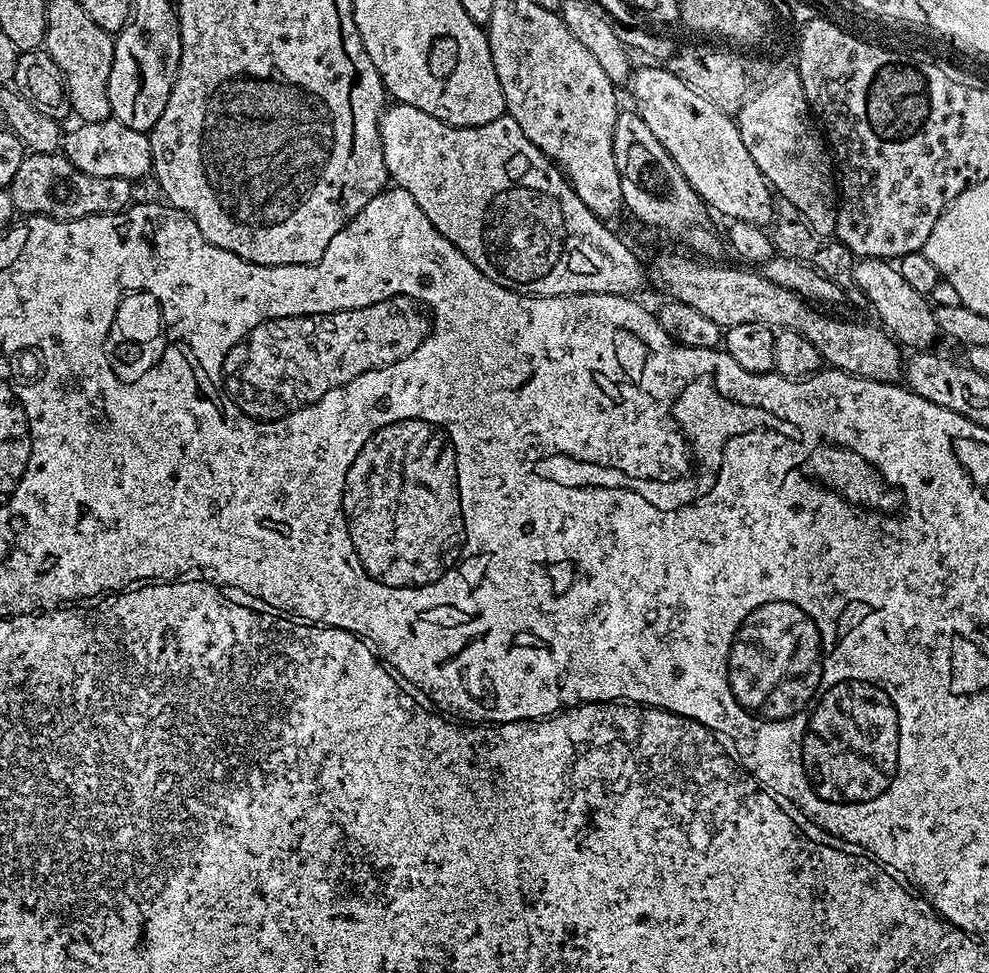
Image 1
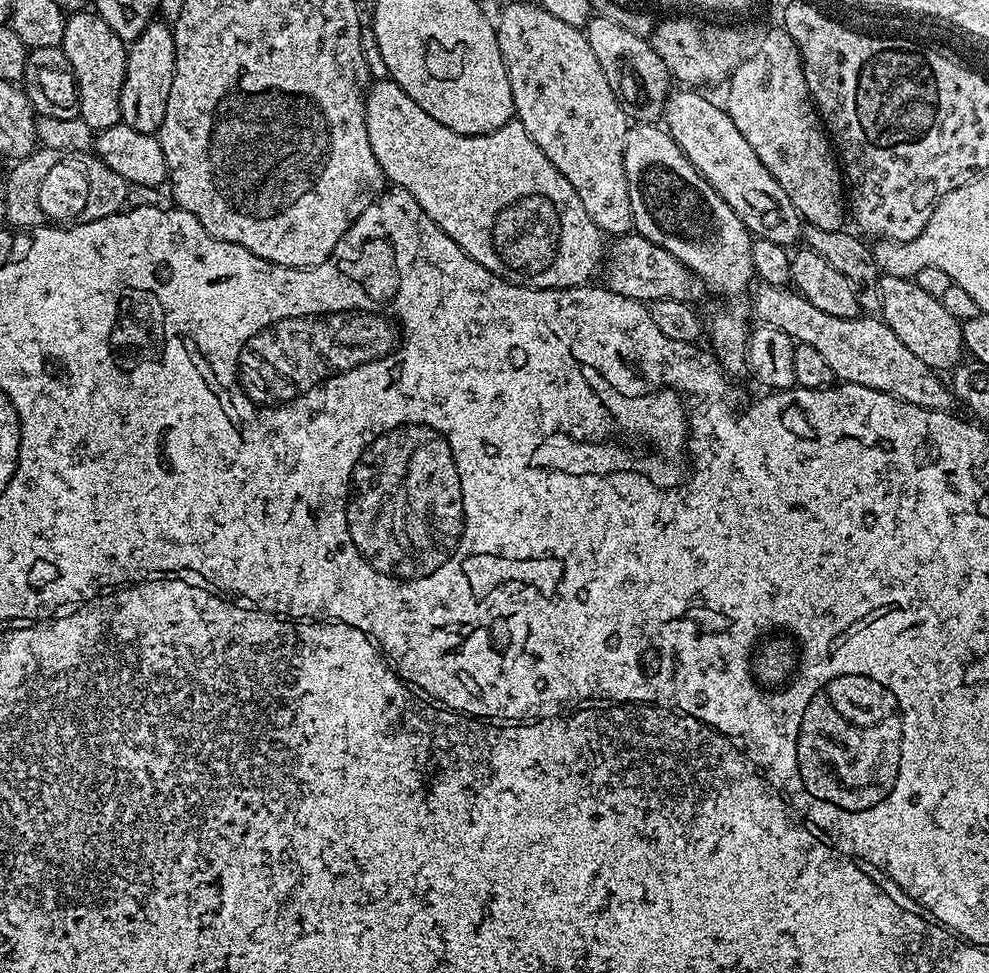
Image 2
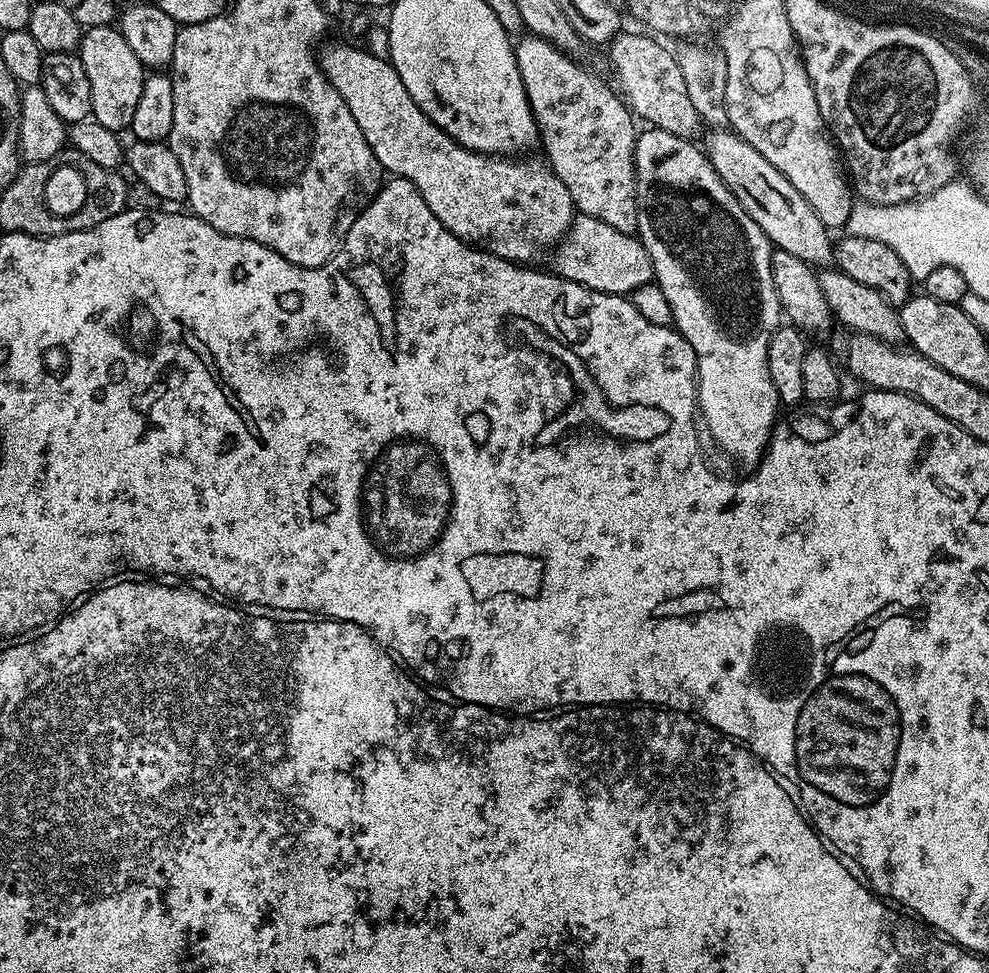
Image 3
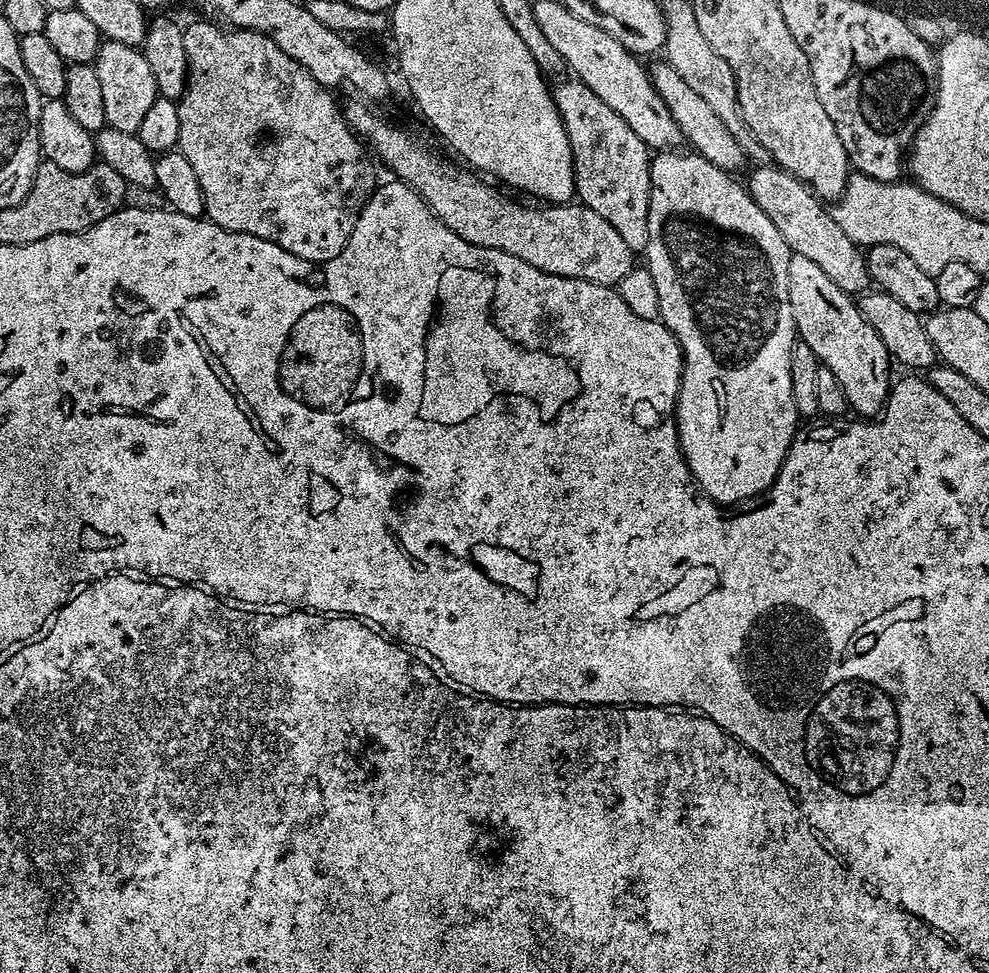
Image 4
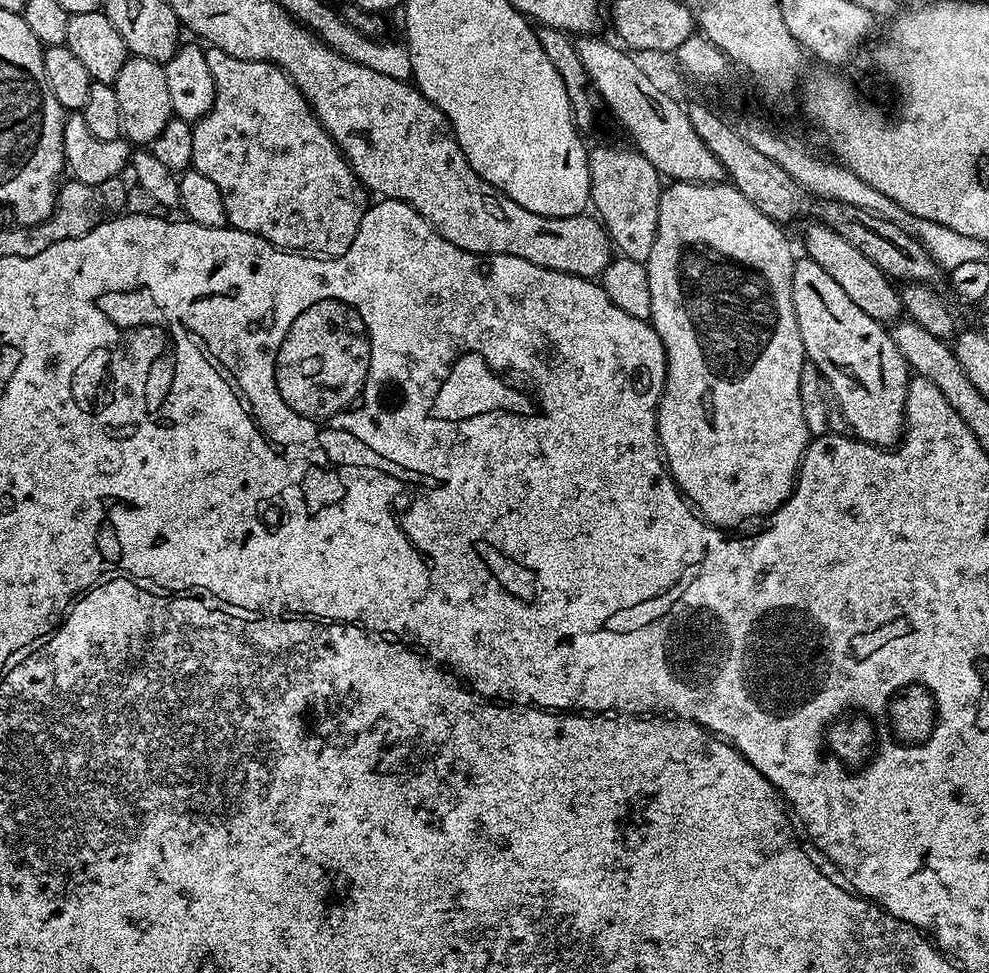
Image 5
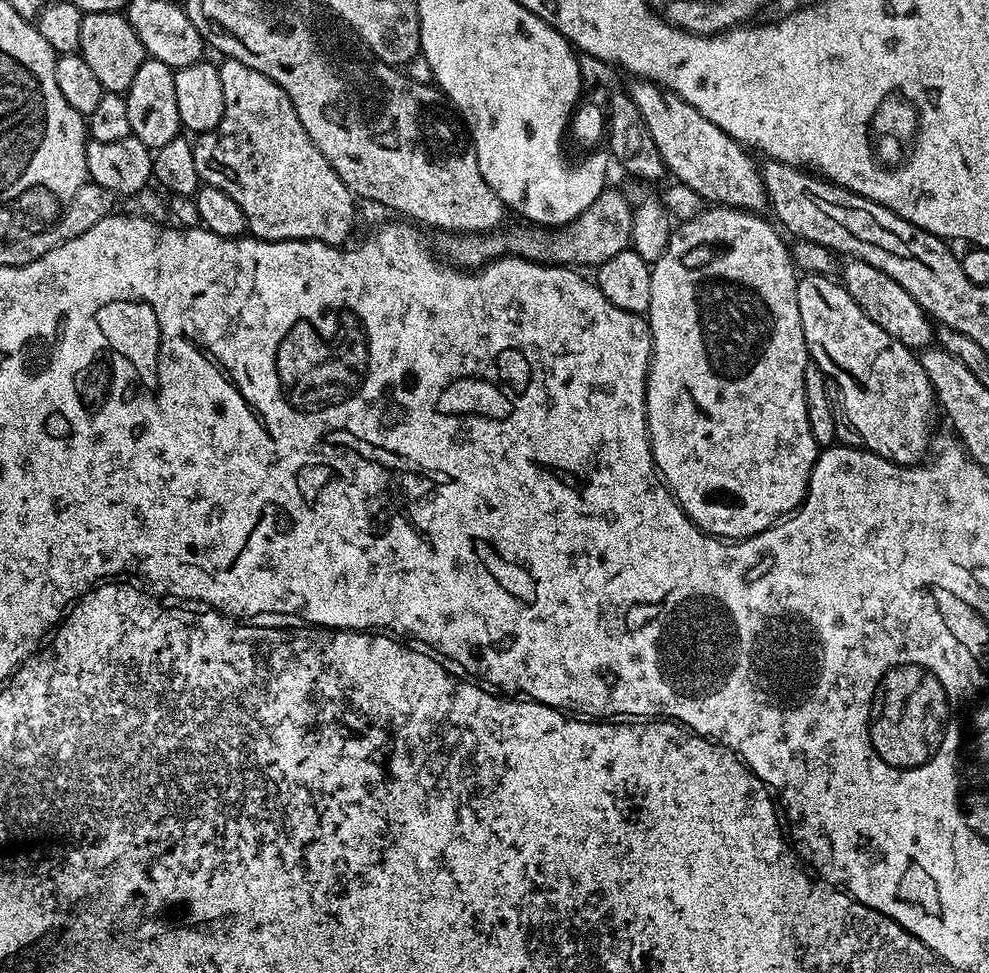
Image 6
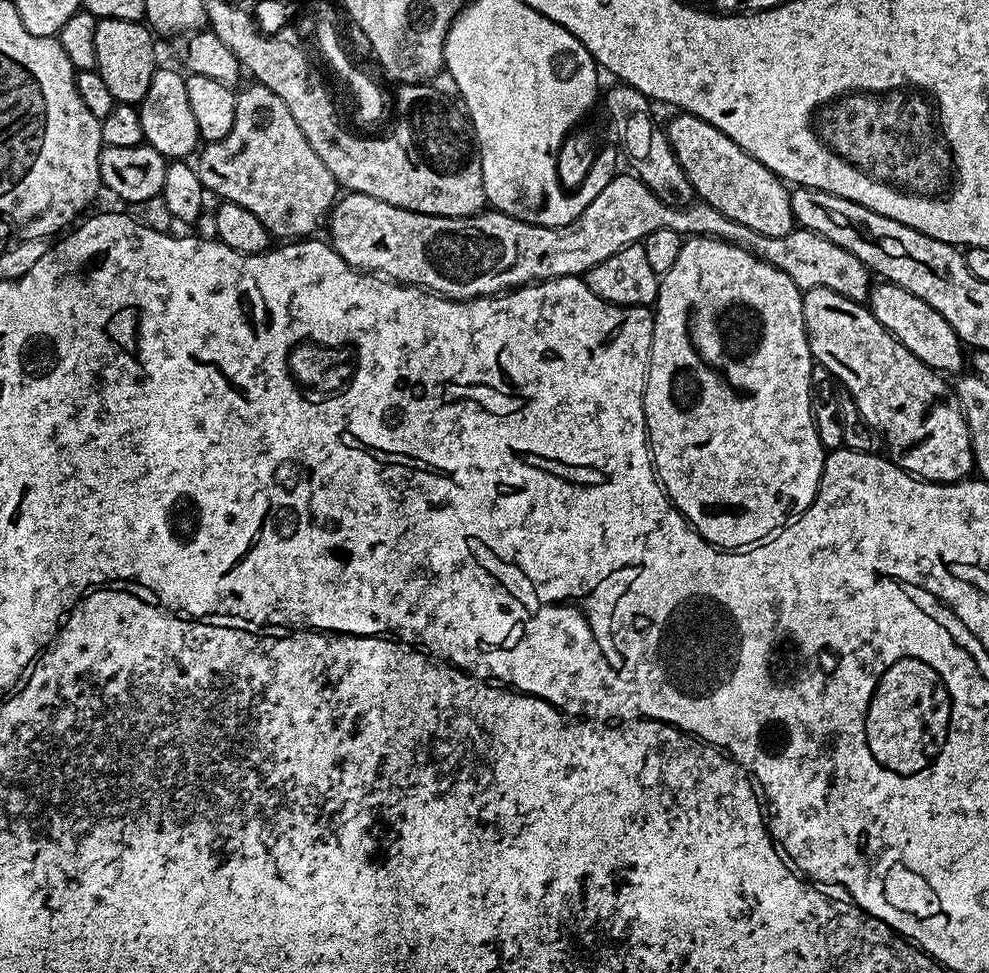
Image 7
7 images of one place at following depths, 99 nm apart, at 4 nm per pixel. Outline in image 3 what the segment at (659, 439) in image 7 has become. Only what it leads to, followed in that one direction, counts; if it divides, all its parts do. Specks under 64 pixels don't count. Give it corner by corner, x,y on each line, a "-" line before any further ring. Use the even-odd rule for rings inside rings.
649,127
641,131
636,138
636,201
638,202
639,229
638,239
644,244
644,248
650,254
654,283
666,294
666,302
670,302
672,321
677,332
690,342
690,346
696,355
696,390
698,393
698,412
708,423
708,432
716,439
716,444
728,456
733,456
740,464
745,464
745,469
751,470
760,463
765,452
768,451
768,443
772,440
772,429
778,423
776,415
782,411
782,405
778,398
778,390
774,388
774,382
770,378
770,366
768,365
768,351
772,335
782,324
782,309
778,290
774,286
774,270
772,269
772,254
774,246
766,238
762,226
746,214
746,210
734,198
734,194
718,178
714,166
709,162
707,155
695,148
692,140
683,140
674,134
670,134
661,128

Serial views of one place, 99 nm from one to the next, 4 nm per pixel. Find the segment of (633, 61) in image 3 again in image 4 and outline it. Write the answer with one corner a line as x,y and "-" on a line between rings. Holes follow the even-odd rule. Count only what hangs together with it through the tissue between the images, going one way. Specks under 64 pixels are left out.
660,62
656,69
654,67
651,69
650,75
652,84
658,90
662,102
666,102
666,110
670,110
670,114
674,114
674,122
678,122
681,137
686,144
688,140
687,147
696,155
706,158
706,162
714,162
714,166
718,166
718,170
740,174
744,164
746,165
746,157
742,146
738,146
738,142
734,142
734,134
730,134
730,130
726,130
726,122
722,122
722,118
718,118
718,114
714,114
713,108
703,98
698,98
698,94
682,78
682,74
678,74
678,70
674,70
674,66

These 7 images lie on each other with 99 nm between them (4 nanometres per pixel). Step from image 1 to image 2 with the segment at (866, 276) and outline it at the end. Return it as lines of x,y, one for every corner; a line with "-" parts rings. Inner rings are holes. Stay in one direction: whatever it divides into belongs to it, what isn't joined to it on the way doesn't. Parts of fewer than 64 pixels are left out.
881,275
878,280
879,288
880,308
884,311
882,319
914,353
914,358
922,358
926,366
937,370
951,370
961,363
964,348
964,339
960,333
962,324
954,318
954,314
946,310
941,297
926,294
926,290
922,290
915,279
907,276

